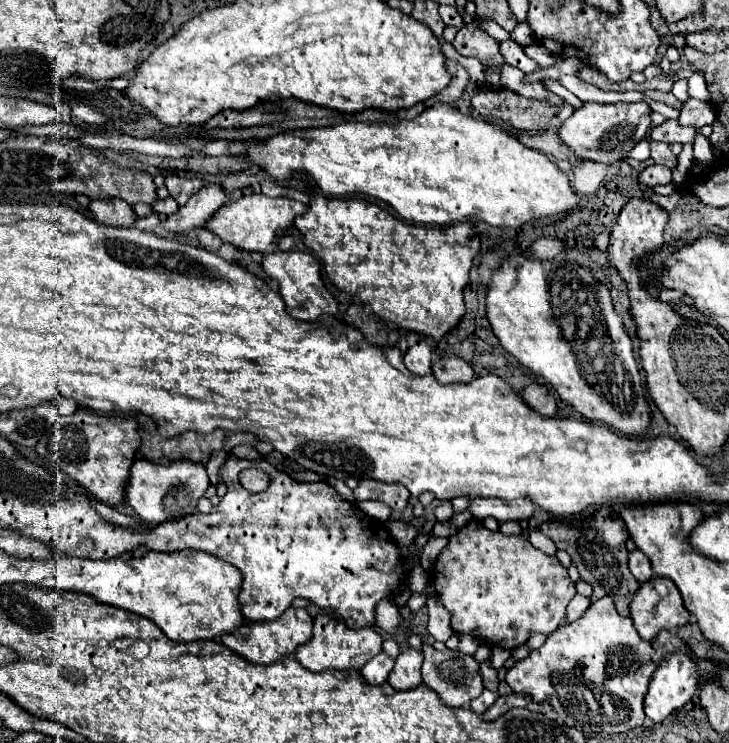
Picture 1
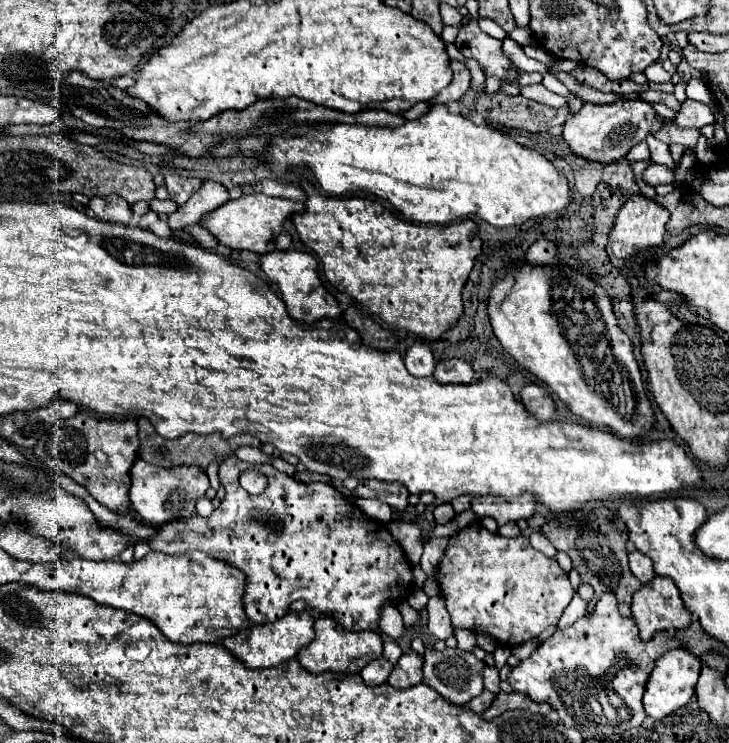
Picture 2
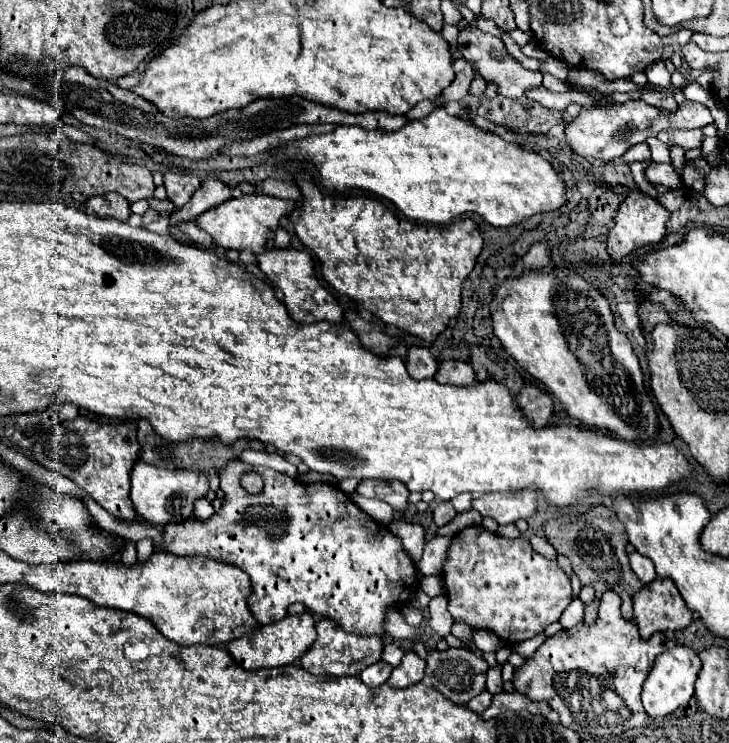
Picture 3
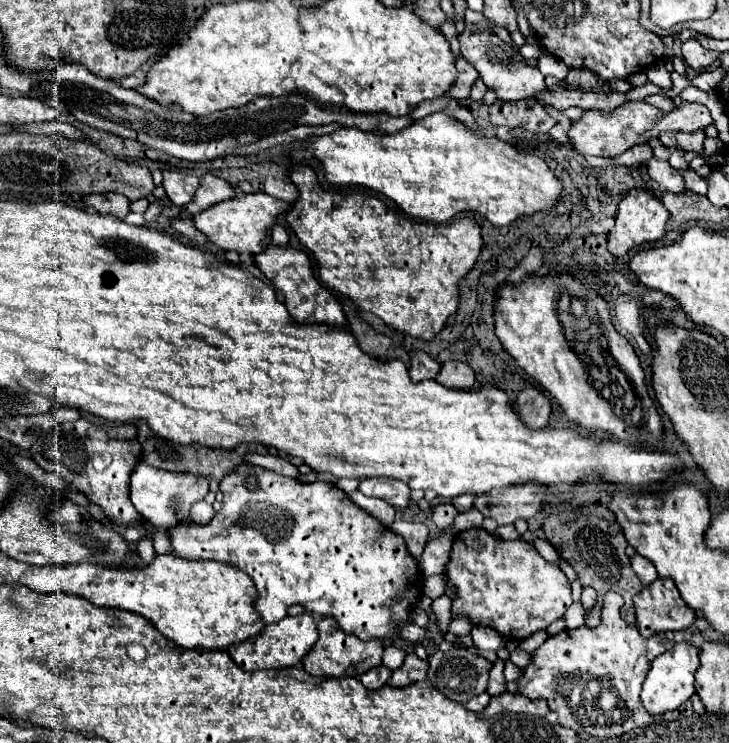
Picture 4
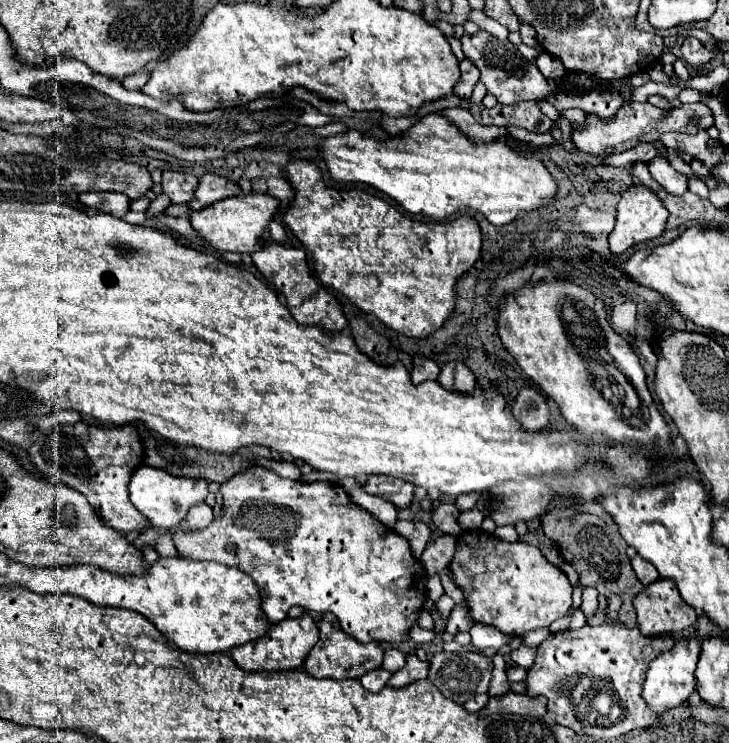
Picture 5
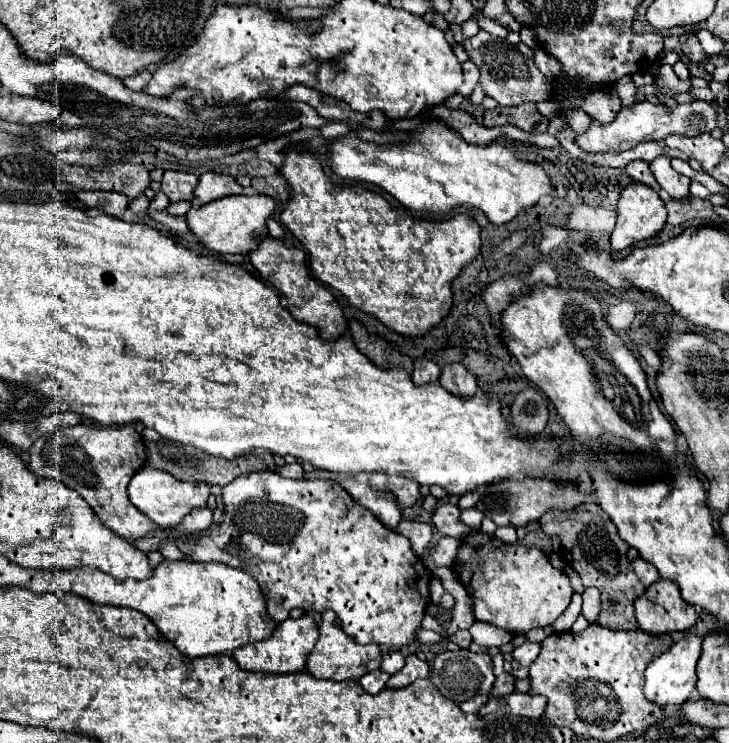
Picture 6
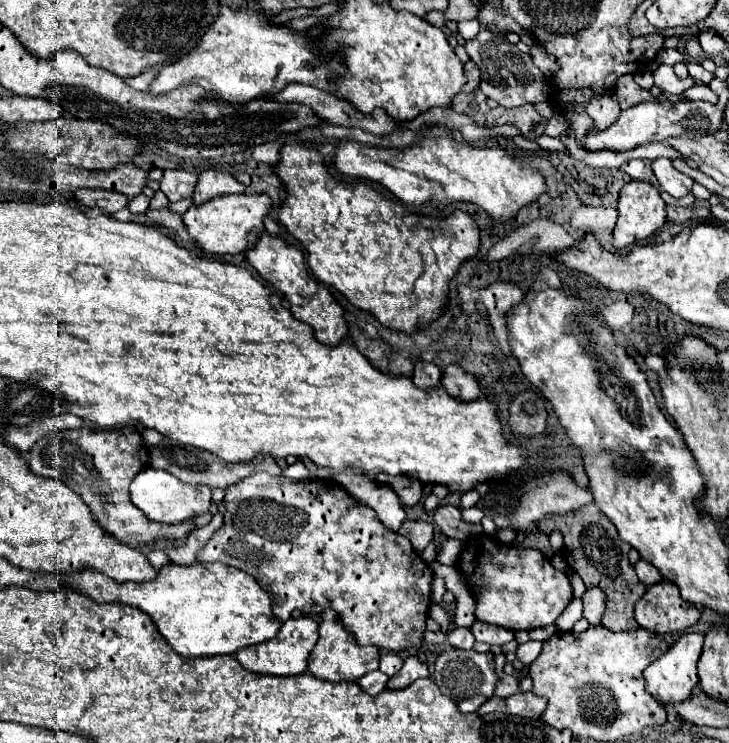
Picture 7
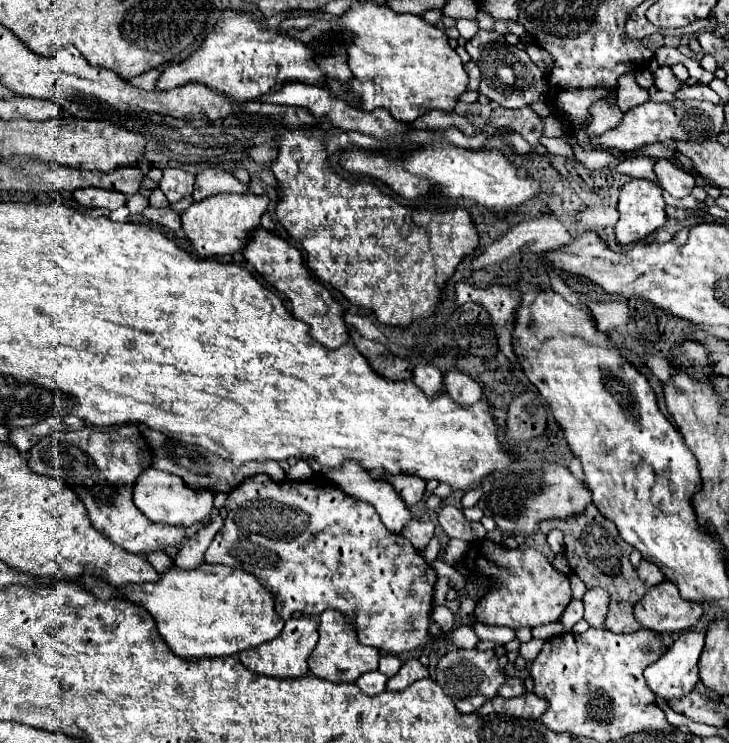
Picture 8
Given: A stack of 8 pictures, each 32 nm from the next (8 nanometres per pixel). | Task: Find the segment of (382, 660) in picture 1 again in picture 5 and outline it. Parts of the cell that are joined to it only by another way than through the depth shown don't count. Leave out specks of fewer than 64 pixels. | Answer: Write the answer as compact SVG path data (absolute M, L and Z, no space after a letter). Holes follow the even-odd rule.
M376 668L376 670L368 672L368 674L364 674L364 678L360 678L360 682L368 692L378 692L378 690L382 690L386 686L388 678L390 678L390 674L384 668Z

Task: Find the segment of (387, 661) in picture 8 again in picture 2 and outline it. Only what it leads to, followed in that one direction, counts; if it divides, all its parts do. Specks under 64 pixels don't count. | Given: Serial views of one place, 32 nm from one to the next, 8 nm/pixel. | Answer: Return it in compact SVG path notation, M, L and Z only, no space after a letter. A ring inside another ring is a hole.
M386 642L382 656L384 656L388 662L396 664L396 662L400 660L400 656L402 656L402 650L400 650L400 646L398 646L396 642Z

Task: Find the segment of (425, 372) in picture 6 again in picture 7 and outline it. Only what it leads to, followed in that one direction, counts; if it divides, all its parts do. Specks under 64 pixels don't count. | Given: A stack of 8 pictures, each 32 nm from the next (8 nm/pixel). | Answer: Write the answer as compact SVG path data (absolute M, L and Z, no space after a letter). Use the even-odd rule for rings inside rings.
M418 362L414 366L414 374L412 374L412 382L422 388L422 390L430 390L430 388L436 388L440 386L440 378L442 378L442 372L436 364L430 364L430 362Z

